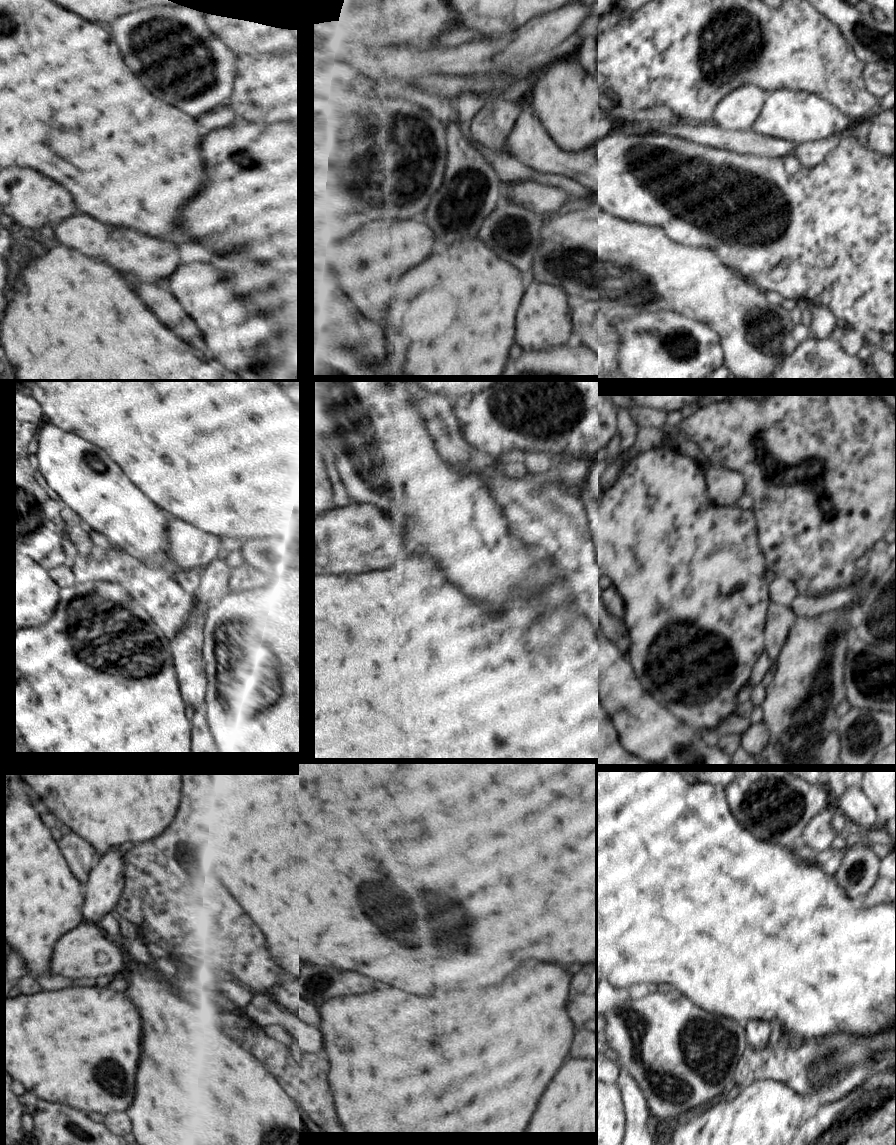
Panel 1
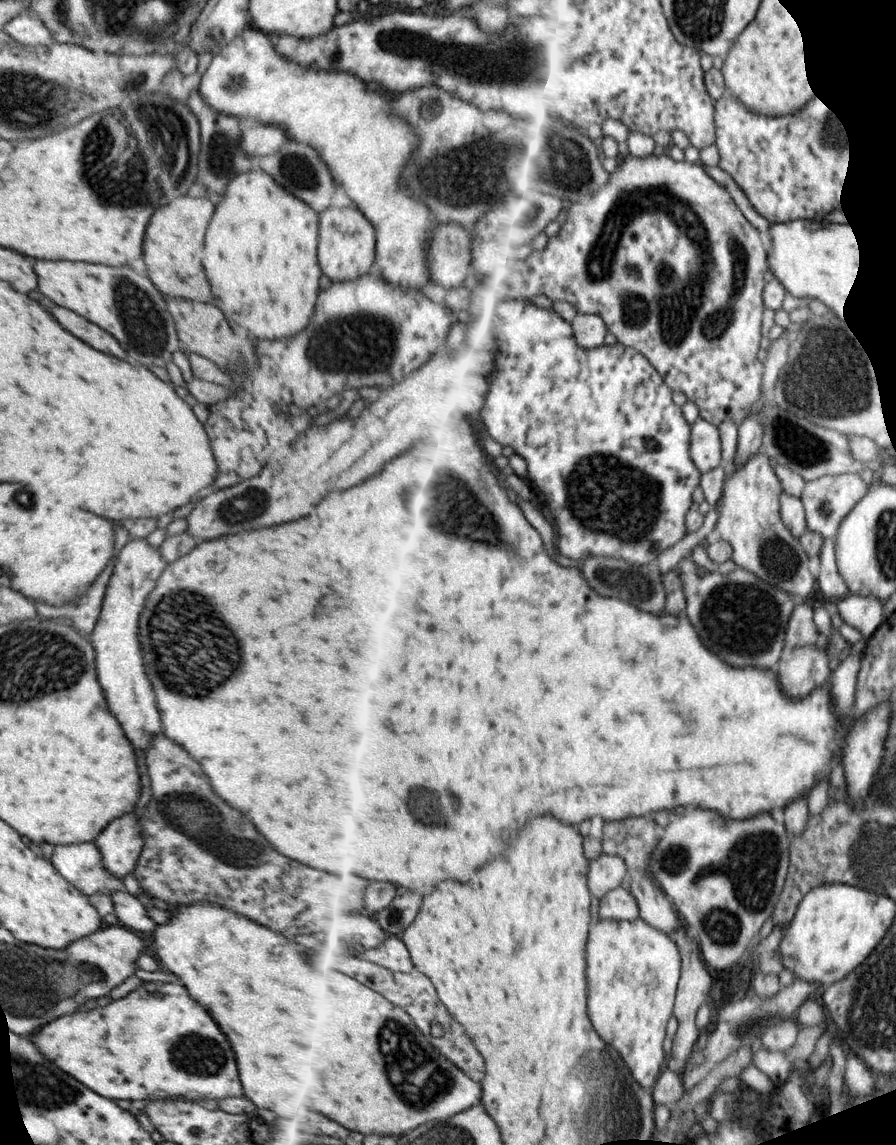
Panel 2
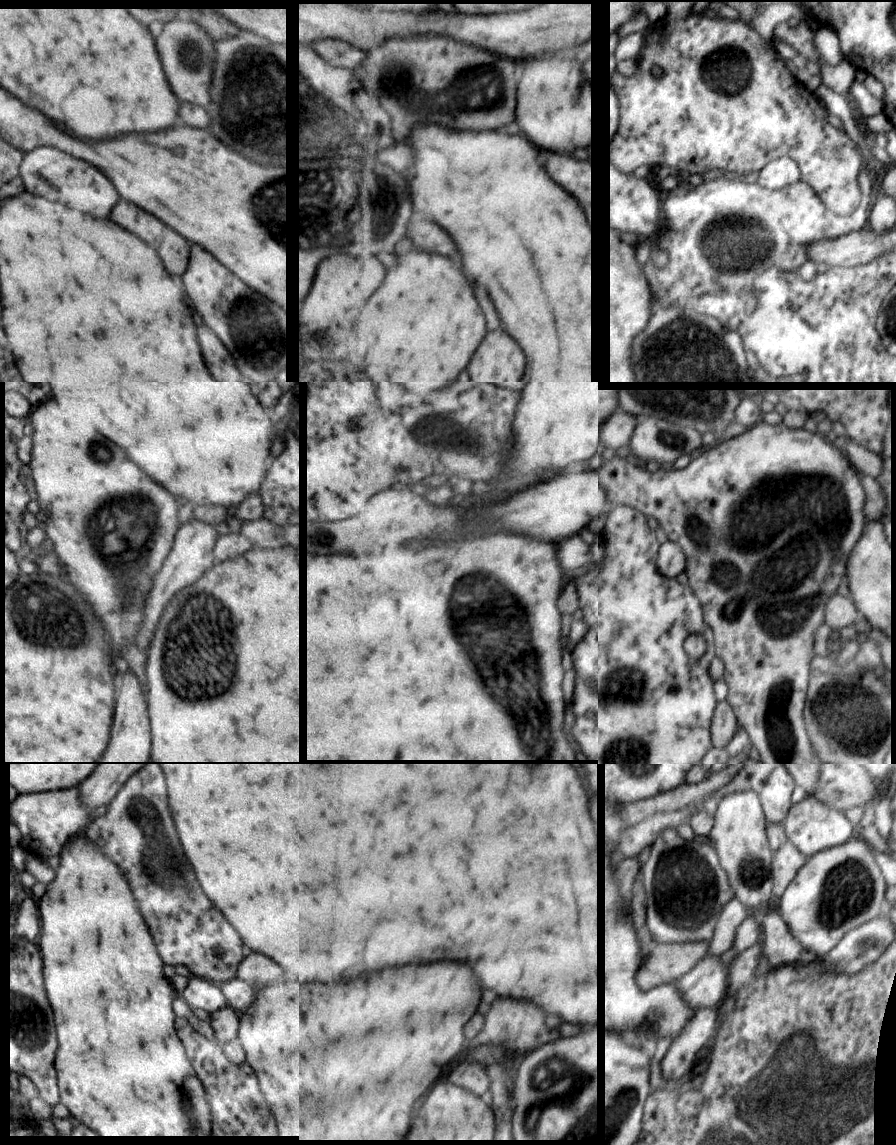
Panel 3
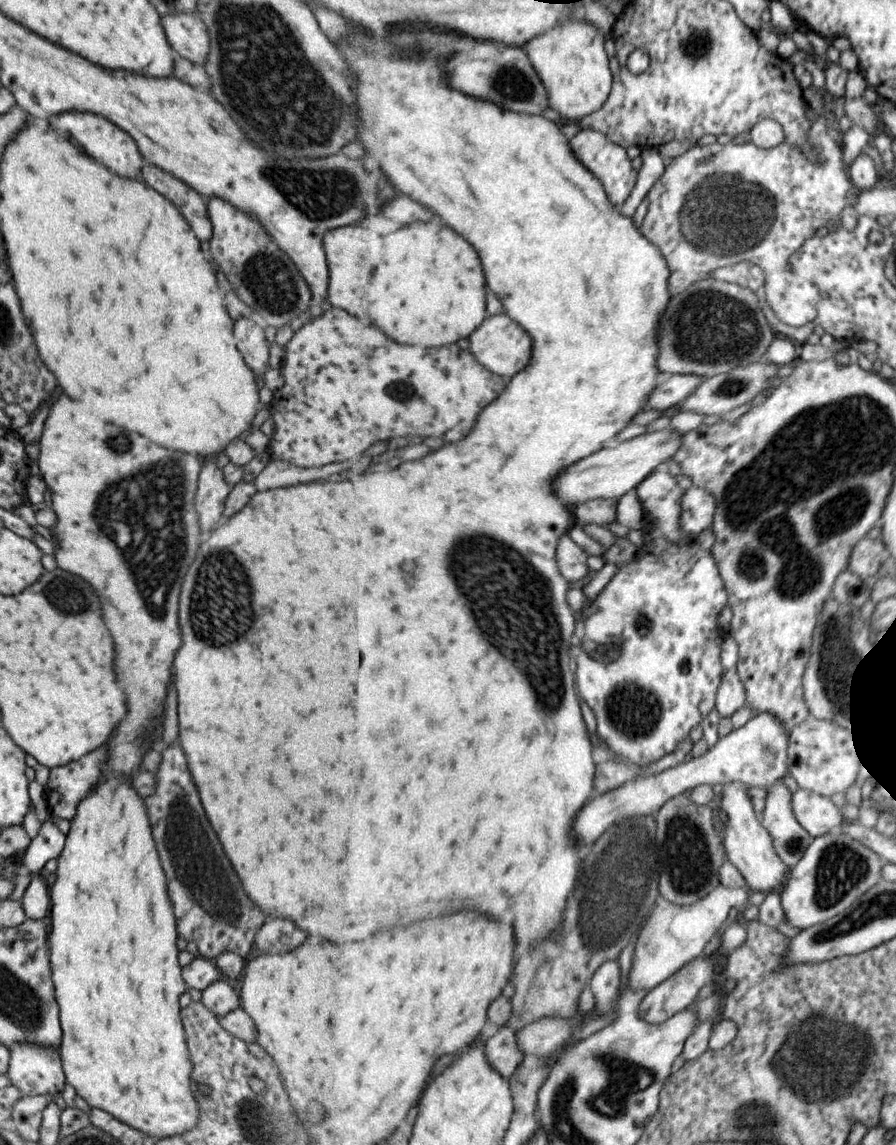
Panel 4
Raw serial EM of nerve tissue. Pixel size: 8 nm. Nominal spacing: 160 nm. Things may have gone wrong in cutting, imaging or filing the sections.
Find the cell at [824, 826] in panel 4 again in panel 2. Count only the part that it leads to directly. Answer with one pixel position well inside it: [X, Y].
[829, 500]

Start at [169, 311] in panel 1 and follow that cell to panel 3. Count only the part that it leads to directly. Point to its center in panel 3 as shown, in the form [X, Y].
[219, 363]

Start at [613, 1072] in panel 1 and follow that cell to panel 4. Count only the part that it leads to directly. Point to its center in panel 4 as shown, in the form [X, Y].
[505, 1052]

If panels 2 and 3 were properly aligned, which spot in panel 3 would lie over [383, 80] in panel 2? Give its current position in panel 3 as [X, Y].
[620, 240]

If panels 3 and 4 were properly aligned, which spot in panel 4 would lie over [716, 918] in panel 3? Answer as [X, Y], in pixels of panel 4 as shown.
[728, 887]

